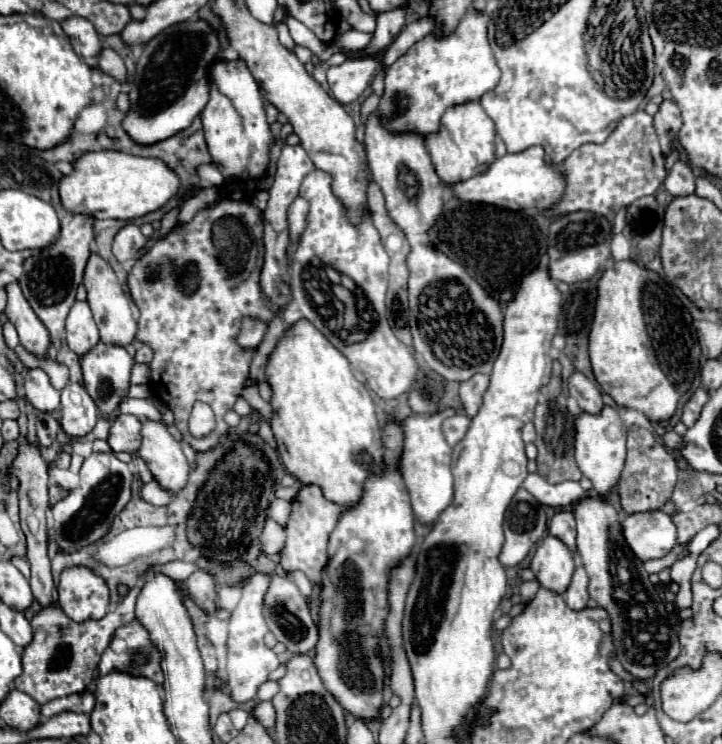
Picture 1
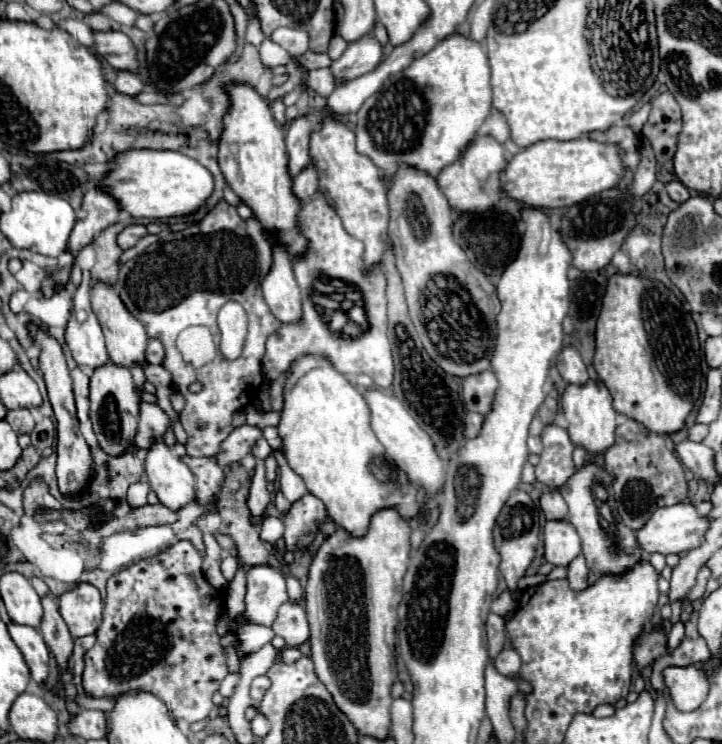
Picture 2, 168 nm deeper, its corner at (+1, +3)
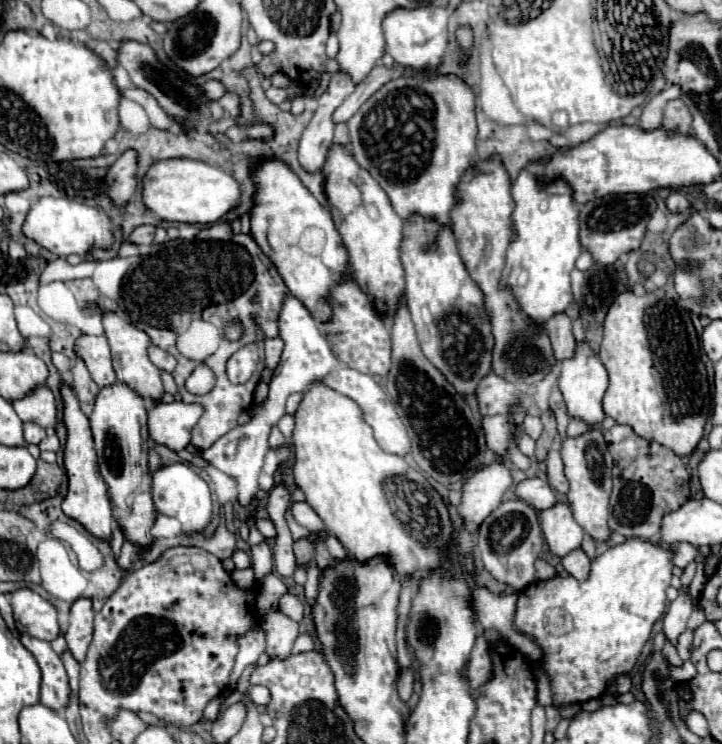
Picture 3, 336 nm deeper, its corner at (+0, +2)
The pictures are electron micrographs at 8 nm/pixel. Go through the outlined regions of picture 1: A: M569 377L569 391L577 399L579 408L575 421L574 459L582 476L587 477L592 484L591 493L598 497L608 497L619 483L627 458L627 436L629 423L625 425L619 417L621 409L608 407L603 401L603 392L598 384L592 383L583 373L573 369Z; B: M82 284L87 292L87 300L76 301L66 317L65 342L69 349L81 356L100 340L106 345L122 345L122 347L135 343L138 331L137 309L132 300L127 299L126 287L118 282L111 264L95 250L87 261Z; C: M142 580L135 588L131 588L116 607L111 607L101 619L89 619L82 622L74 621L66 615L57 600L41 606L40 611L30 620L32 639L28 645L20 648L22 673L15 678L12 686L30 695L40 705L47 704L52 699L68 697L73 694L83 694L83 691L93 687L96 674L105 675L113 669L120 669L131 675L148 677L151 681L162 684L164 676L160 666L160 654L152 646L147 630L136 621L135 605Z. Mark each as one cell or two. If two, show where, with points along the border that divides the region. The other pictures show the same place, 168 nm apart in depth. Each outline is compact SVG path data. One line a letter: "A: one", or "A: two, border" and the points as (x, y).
A: two, border (605, 404), (597, 414), (579, 412)
B: two, border (86, 301), (94, 320), (100, 339)
C: two, border (135, 620), (119, 626), (114, 631), (98, 661), (98, 673)

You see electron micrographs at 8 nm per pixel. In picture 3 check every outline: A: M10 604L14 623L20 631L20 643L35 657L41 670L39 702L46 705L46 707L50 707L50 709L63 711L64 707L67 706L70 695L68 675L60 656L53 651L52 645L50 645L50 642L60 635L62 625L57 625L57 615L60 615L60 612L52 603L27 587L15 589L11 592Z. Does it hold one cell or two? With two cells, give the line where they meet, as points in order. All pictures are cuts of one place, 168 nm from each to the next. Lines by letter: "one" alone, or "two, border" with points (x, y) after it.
A: two, border (20, 632), (25, 631), (49, 642)

